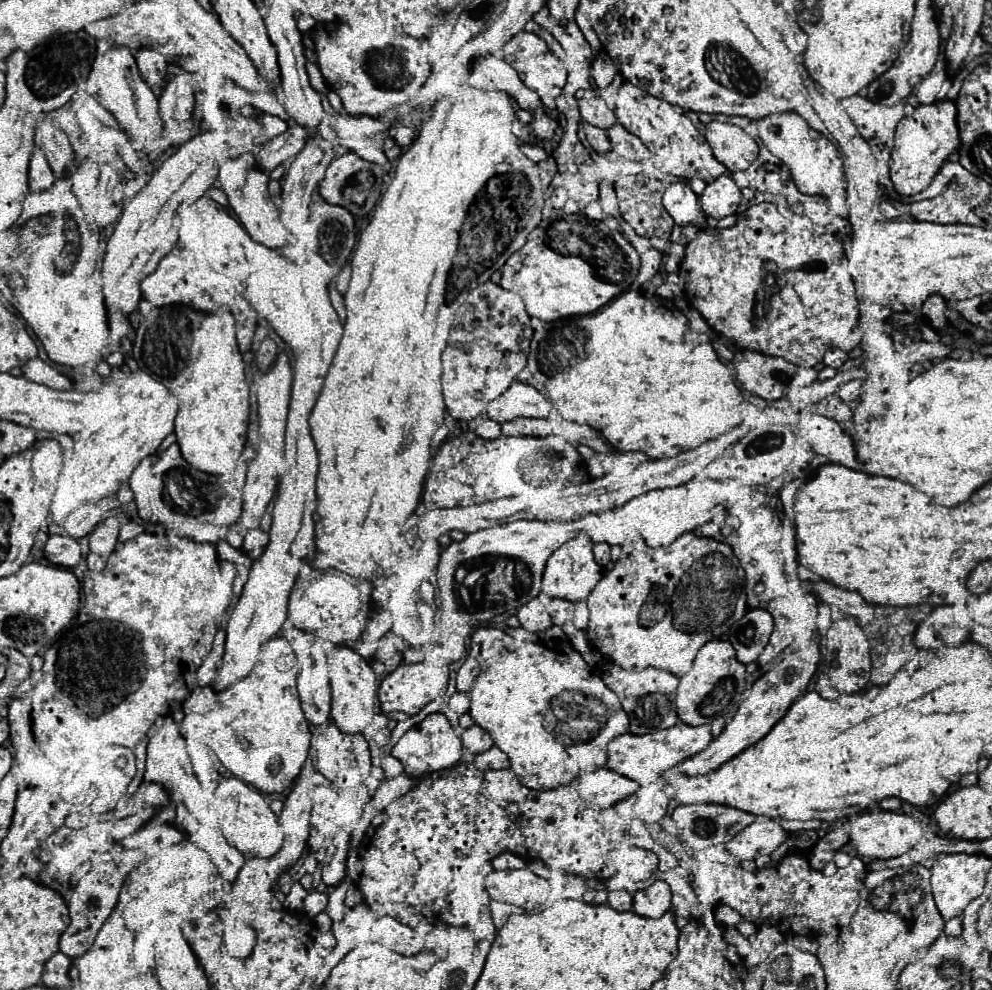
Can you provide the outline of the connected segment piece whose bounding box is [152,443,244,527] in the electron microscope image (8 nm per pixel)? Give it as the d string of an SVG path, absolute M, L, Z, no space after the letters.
M172 443L162 453L162 457L154 463L152 473L156 477L162 477L162 493L154 493L152 497L152 505L158 507L158 511L164 513L164 503L166 503L176 511L180 509L180 513L192 517L198 523L212 523L216 527L230 527L238 523L244 505L242 491L228 485L222 477L214 477L190 467L184 459L180 459L176 443Z

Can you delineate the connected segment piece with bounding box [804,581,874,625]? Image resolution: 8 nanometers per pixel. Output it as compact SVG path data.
M806 581L804 585L806 585L806 589L816 591L824 603L828 603L828 607L832 609L832 619L840 619L840 617L848 615L848 617L856 619L860 625L872 623L874 607L870 603L866 603L860 593L834 585L834 583L828 583L828 581L820 581L820 583Z

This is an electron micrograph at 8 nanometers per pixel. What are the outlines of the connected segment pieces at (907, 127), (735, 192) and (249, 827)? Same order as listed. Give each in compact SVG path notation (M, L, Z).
M940 101L934 105L916 107L914 115L904 117L898 123L894 149L890 157L890 181L898 195L912 197L924 191L940 171L946 157L956 149L958 129L954 115L956 115L954 101Z
M724 173L722 177L718 177L706 185L706 189L700 197L700 203L702 203L702 209L710 217L722 219L722 217L738 213L742 199L744 199L742 187L732 177L728 177L728 173Z
M230 777L218 785L210 803L220 815L220 825L222 825L224 837L228 839L228 843L238 847L246 855L246 859L252 859L252 857L264 859L264 857L272 857L280 851L280 847L284 843L284 831L280 827L276 813L270 809L270 805L266 803L262 793L258 793L244 781Z

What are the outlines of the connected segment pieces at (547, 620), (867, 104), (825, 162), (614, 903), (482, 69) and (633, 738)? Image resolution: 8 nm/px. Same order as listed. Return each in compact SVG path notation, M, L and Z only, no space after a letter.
M540 597L528 601L520 611L518 611L518 619L522 623L522 627L526 631L538 633L538 631L548 631L554 623L550 613L544 607L544 601L540 601Z
M850 97L850 99L844 99L840 103L840 107L850 115L850 119L854 121L854 125L858 127L858 131L864 139L870 141L878 135L876 133L878 115L880 115L880 105L878 103L872 103L864 97Z
M776 113L758 121L758 133L764 141L764 147L776 155L792 175L796 189L804 195L822 195L830 197L836 189L844 189L844 161L824 135L814 131L800 115L796 113Z
M612 891L608 897L608 905L614 911L632 911L632 895L626 891Z
M480 55L470 61L470 73L474 87L480 89L500 89L505 91L522 109L536 111L544 108L538 95L528 89L518 77L518 73L504 61L494 55Z
M676 721L670 729L654 731L648 735L624 733L624 735L612 739L612 743L608 745L608 769L638 781L640 785L650 785L666 769L674 767L678 761L684 761L684 759L696 755L698 751L702 751L704 747L708 747L710 741L712 741L712 733L710 733L708 725L688 727L686 723L680 723L680 721Z

